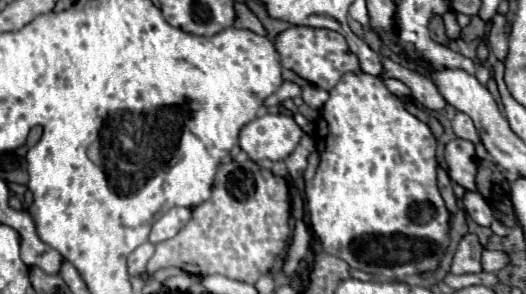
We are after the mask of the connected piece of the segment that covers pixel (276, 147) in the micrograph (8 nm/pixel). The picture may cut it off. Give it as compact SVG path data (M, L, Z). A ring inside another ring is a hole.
M264 114L248 122L240 130L240 148L254 160L284 160L288 158L300 138L302 128L288 114Z

